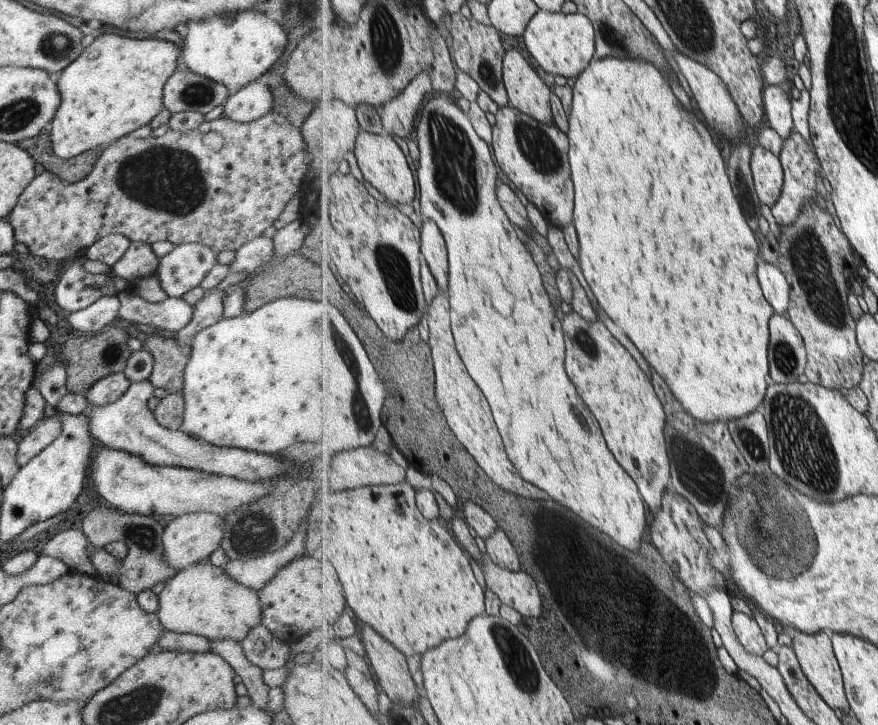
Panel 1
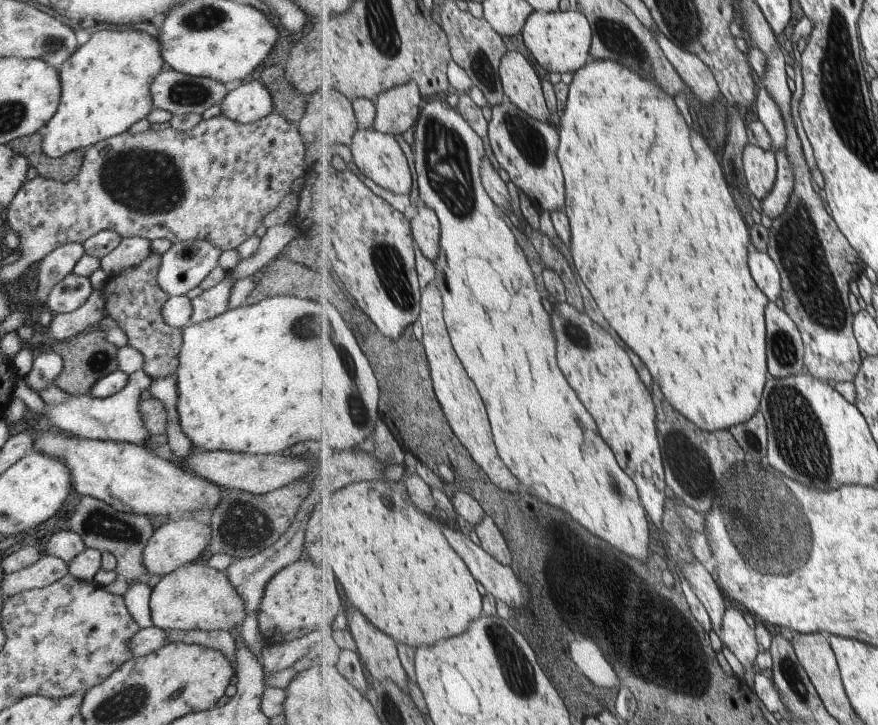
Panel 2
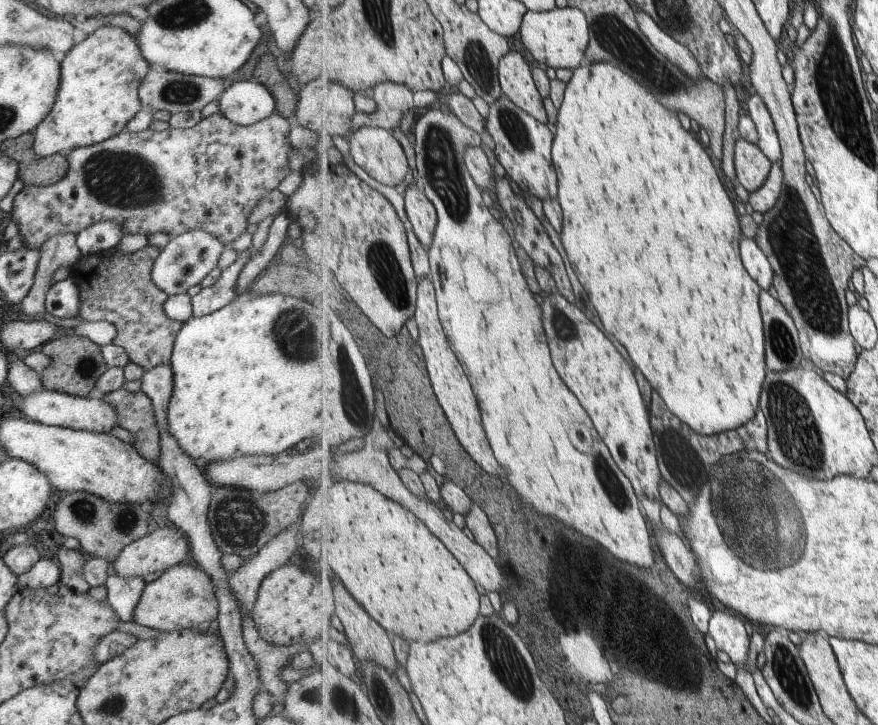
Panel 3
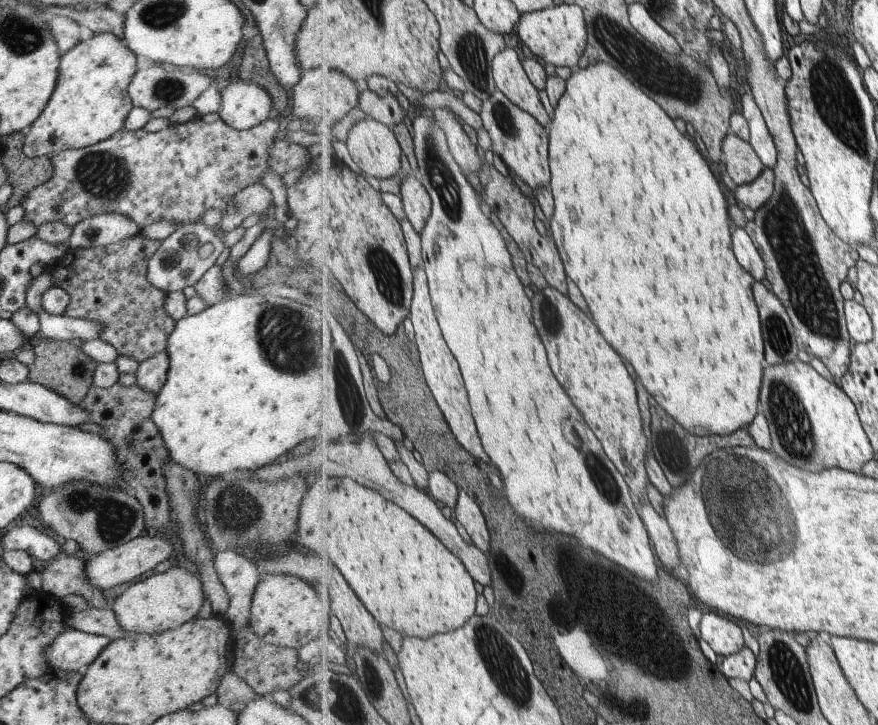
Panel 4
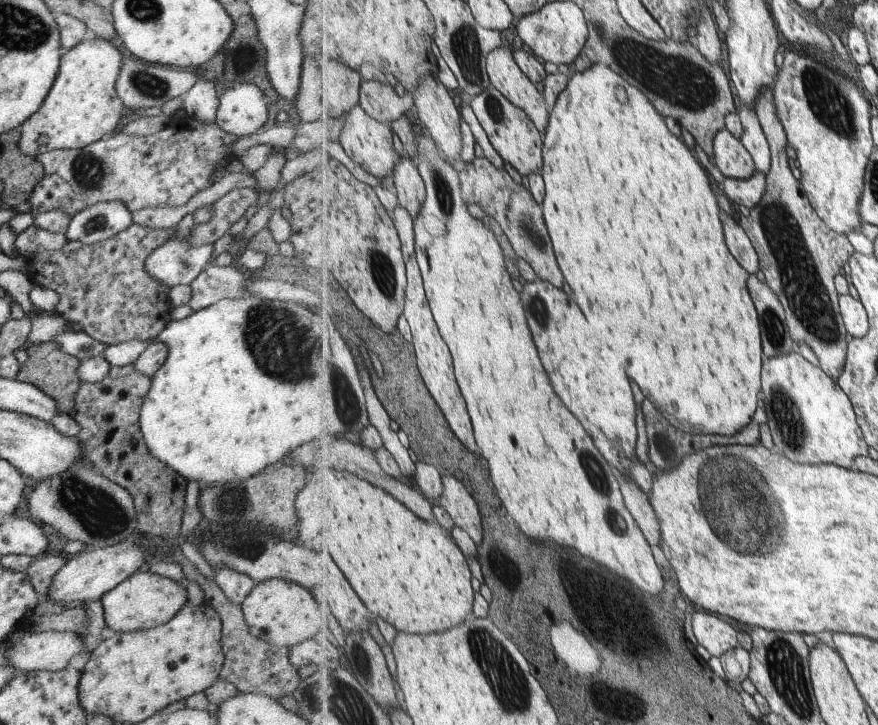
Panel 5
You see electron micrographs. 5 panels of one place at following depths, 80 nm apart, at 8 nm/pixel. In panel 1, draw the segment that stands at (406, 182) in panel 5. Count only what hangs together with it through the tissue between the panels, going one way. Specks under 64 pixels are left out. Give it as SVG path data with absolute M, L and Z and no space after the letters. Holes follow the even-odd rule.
M429 218L422 219L421 234L422 256L427 260L441 291L447 294L447 288L449 288L449 258L443 234L437 222L433 222Z

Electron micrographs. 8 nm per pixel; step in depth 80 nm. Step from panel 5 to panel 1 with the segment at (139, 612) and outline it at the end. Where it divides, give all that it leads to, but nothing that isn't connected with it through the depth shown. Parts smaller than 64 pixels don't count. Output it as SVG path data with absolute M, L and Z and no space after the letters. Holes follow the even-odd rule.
M211 564L191 565L181 569L172 578L163 582L163 589L157 593L155 618L165 631L198 635L205 639L229 638L239 643L247 630L261 625L259 596L255 590L241 586L231 580L219 567Z

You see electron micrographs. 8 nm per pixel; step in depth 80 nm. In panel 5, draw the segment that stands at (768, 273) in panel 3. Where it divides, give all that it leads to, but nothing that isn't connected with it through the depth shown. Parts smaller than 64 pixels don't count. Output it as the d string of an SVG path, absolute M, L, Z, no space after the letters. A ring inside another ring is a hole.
M729 215L727 218L723 218L723 226L725 226L725 234L727 234L727 246L731 248L735 258L750 274L757 274L760 270L759 256L755 243L751 241L746 230L735 217Z

